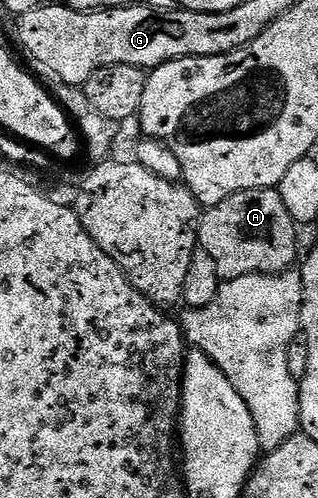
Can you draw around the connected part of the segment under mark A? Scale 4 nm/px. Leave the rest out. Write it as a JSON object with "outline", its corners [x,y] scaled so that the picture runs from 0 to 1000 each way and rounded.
{"outline":[[[881,380],[855,382],[767,382],[682,414],[660,414],[635,428],[619,456],[619,482],[629,500],[676,522],[682,558],[717,562],[761,558],[780,550],[890,550],[912,540],[934,518],[934,462],[937,448],[925,446],[915,426],[903,426],[903,410],[890,410]]]}

